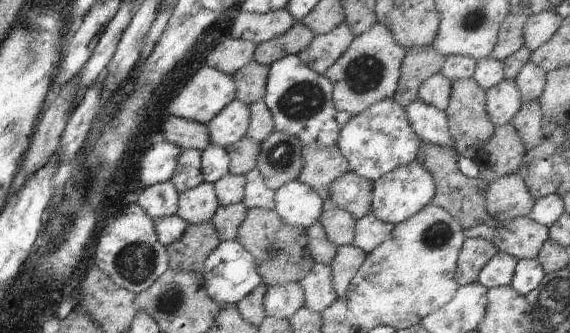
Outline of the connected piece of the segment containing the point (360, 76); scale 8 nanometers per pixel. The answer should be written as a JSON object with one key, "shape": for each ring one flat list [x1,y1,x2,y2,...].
{"shape":[[380,23,355,38,345,54,323,74,332,83,335,109,355,116,366,112,381,100,391,99,397,91,406,52]]}

